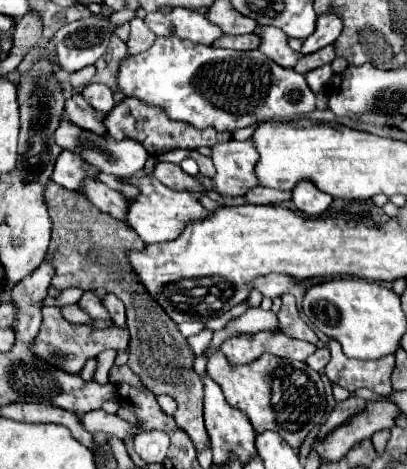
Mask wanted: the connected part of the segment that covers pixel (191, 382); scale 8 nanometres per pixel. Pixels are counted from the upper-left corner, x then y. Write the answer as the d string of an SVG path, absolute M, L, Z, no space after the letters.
M48 182L46 186L46 204L54 224L52 242L46 254L46 260L56 266L52 286L58 290L66 290L70 286L78 286L82 290L106 288L124 302L128 316L126 324L132 336L128 346L130 370L154 394L168 394L176 400L176 424L192 438L196 450L204 450L210 440L202 416L204 382L194 372L194 352L188 346L186 336L180 334L178 324L172 322L172 318L156 306L156 300L144 290L144 286L136 282L136 274L132 274L132 266L126 258L128 250L142 250L144 242L140 242L140 236L130 226L96 210L88 198L64 190L54 182Z

